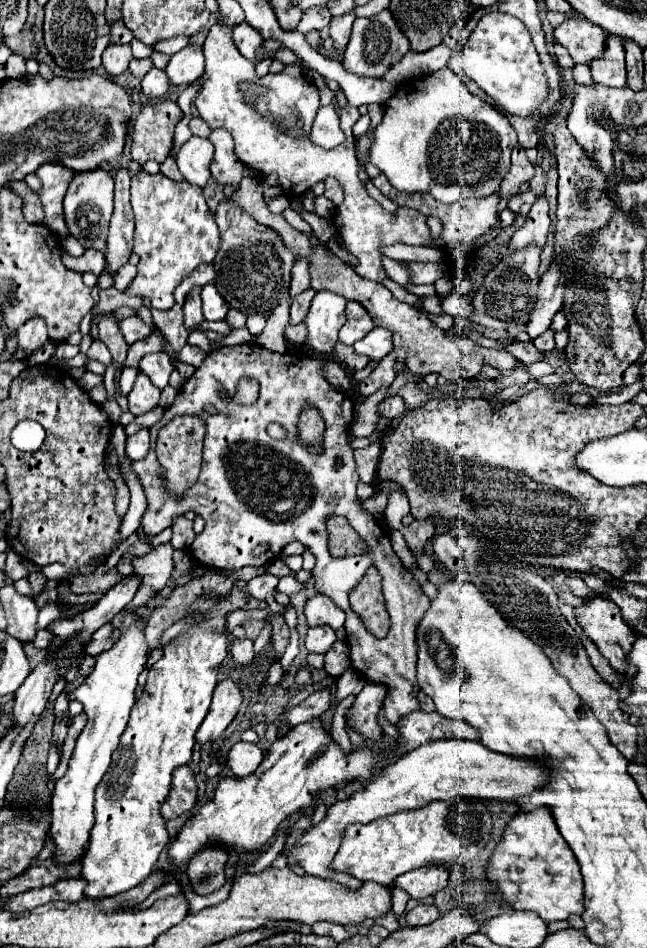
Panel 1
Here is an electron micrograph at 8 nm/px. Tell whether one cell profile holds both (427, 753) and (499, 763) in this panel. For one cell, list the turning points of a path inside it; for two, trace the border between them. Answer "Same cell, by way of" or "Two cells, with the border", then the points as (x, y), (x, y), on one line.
Same cell, by way of (476, 755)

